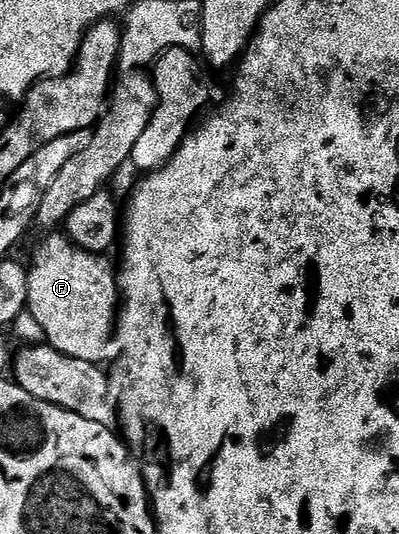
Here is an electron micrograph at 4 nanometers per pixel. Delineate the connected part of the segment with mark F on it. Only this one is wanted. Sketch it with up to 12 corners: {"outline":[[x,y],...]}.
{"outline":[[63,232],[27,267],[44,342],[99,363],[114,346],[111,257]]}

